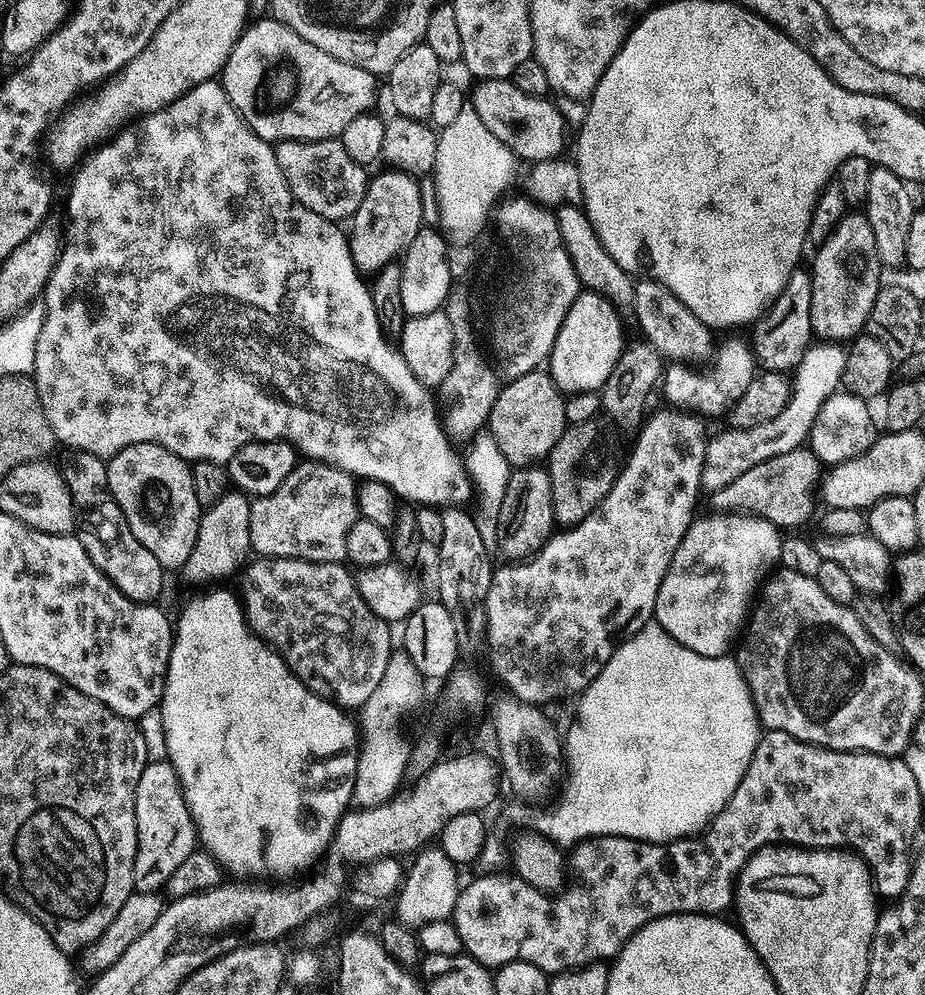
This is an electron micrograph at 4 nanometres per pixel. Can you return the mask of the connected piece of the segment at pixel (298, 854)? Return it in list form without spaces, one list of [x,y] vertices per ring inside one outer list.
[[[208,592],[205,596],[196,596],[181,610],[180,617],[175,617],[168,677],[164,683],[164,699],[160,701],[158,711],[162,714],[166,730],[167,763],[172,765],[180,785],[184,787],[184,797],[196,822],[199,843],[212,852],[229,873],[237,872],[240,878],[264,878],[267,872],[296,872],[331,845],[336,825],[352,804],[358,759],[356,724],[339,704],[311,692],[289,670],[288,663],[278,655],[276,649],[248,627],[248,617],[244,614],[244,606],[237,593],[235,596],[232,592]]]

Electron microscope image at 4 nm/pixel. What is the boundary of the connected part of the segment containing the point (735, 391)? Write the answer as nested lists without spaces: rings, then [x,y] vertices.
[[[736,334],[729,335],[732,336],[729,338],[729,340],[724,340],[715,345],[714,351],[711,353],[712,356],[712,365],[709,366],[709,368],[696,368],[700,366],[693,366],[691,363],[688,362],[672,362],[665,367],[664,374],[662,377],[662,389],[664,388],[664,396],[669,405],[677,406],[679,408],[683,408],[685,410],[689,410],[690,412],[694,414],[699,414],[701,417],[709,418],[708,416],[720,416],[723,417],[729,410],[732,409],[734,406],[734,402],[738,402],[738,398],[742,398],[742,394],[746,394],[746,386],[750,386],[750,382],[752,380],[755,380],[758,375],[758,365],[756,363],[756,354],[752,351],[752,345],[749,343],[747,339],[739,340],[738,337],[736,337]]]

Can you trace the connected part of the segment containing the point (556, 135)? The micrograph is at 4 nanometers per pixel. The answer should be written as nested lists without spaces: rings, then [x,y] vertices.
[[[511,79],[482,80],[475,85],[476,113],[486,122],[486,128],[521,161],[555,160],[564,148],[564,116],[543,96],[522,94]]]

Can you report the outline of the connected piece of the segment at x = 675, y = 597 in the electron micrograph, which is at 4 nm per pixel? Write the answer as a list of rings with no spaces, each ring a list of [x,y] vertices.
[[[712,514],[709,520],[697,519],[678,546],[666,578],[662,578],[662,586],[656,599],[655,623],[661,624],[682,646],[694,650],[694,654],[725,655],[741,635],[750,609],[757,599],[758,589],[780,564],[781,541],[781,529],[758,516]]]

